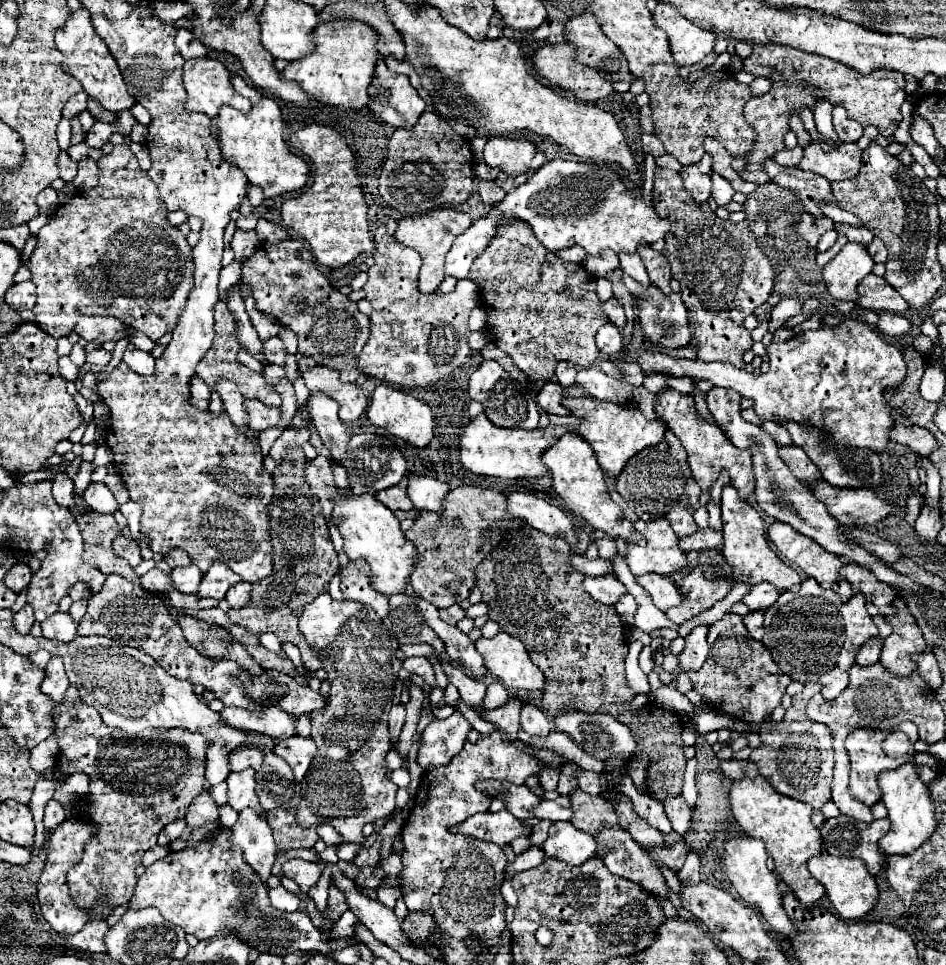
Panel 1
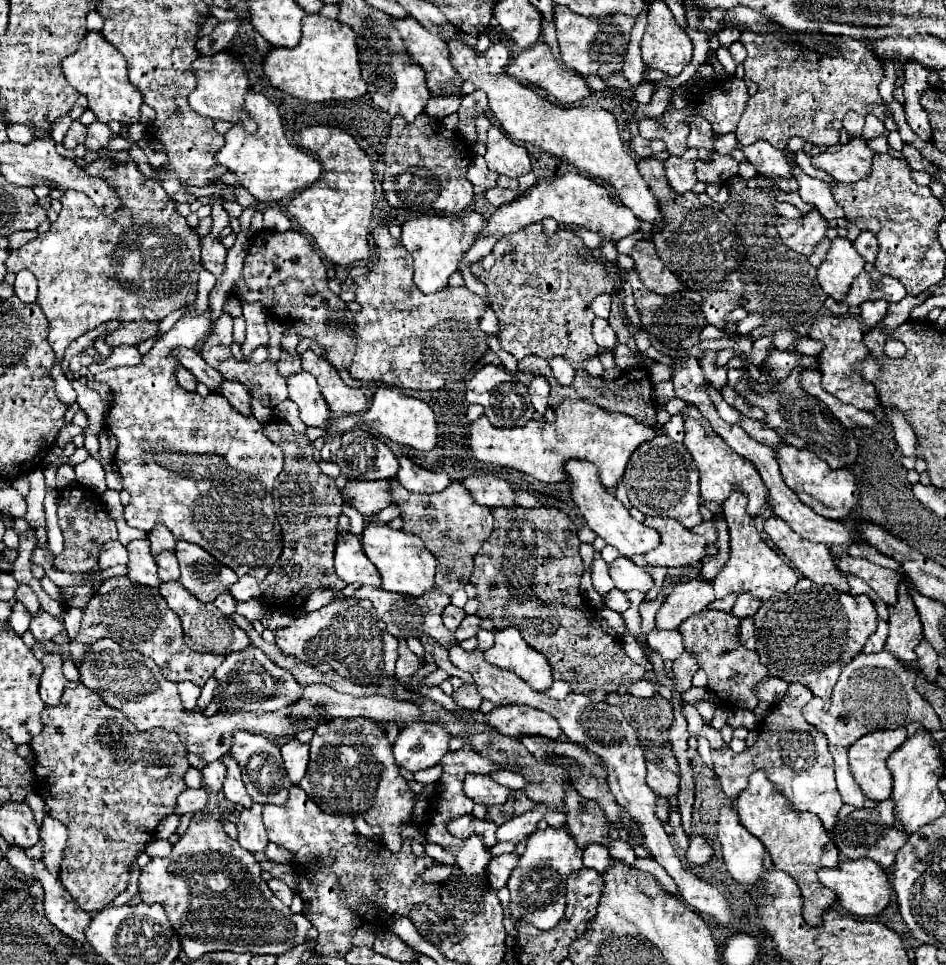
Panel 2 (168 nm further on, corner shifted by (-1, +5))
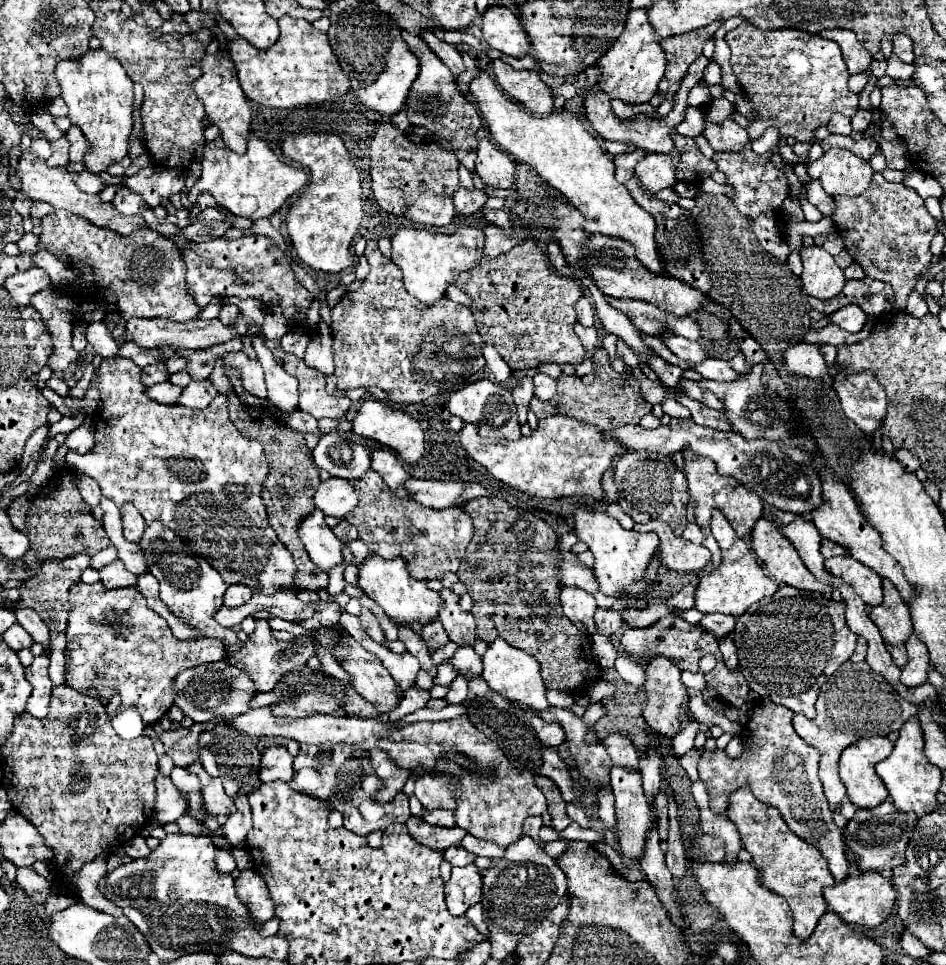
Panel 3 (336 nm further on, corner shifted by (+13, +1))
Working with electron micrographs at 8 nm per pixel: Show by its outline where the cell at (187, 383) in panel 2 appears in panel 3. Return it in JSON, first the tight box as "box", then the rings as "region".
{"box":[142,364,168,386],"region":[[[148,364],[142,368],[142,380],[144,380],[144,386],[152,386],[156,382],[166,382],[168,380],[168,374],[166,374],[166,366],[164,364]]]}

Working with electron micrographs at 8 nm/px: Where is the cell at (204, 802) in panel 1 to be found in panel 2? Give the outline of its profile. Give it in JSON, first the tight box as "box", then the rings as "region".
{"box":[176,790,206,814],"region":[[[184,790],[178,796],[178,808],[176,814],[194,814],[202,810],[206,804],[206,792],[204,790]]]}

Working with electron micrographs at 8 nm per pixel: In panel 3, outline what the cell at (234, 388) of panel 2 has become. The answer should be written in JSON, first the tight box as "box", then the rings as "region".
{"box":[178,380,218,410],"region":[[[198,380],[198,382],[190,382],[182,396],[178,398],[178,404],[188,406],[188,408],[196,408],[202,410],[206,408],[214,398],[218,396],[218,390],[212,386],[210,380]]]}

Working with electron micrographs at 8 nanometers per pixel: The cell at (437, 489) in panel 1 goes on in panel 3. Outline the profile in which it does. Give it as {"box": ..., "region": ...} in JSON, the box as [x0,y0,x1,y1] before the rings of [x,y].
{"box":[372,450,408,498],"region":[[[388,450],[372,452],[372,470],[384,478],[384,482],[396,496],[408,498],[408,492],[402,486],[404,480],[408,478],[408,474],[404,472],[404,468],[400,466],[398,458],[392,452],[388,452]]]}

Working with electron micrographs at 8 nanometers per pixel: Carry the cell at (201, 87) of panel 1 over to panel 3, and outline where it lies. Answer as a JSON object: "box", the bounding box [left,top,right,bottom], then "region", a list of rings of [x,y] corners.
{"box":[194,54,252,154],"region":[[[206,54],[204,60],[202,60],[202,76],[200,76],[200,80],[194,82],[194,92],[204,102],[206,116],[210,118],[210,122],[220,128],[224,144],[232,152],[244,154],[246,142],[248,142],[248,136],[250,136],[250,130],[252,130],[250,128],[252,110],[250,110],[250,104],[248,104],[242,88],[240,88],[232,60],[228,56],[222,56],[222,54],[214,54],[214,56]]]}

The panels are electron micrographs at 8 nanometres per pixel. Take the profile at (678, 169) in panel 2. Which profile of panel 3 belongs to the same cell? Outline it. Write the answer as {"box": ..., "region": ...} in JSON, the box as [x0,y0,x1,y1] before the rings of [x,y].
{"box":[636,154,676,192],"region":[[[646,154],[636,164],[636,178],[650,192],[670,188],[676,184],[676,154]]]}

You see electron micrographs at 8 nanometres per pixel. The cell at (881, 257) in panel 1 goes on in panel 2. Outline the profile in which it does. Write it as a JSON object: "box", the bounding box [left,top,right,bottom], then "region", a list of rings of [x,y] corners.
{"box":[854,232,878,262],"region":[[[862,232],[854,240],[854,248],[864,256],[866,262],[874,262],[878,256],[878,240],[876,236],[872,236],[872,232]]]}

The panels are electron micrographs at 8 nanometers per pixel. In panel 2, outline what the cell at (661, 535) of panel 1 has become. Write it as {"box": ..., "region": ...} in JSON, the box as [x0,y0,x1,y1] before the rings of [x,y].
{"box":[644,518,706,566],"region":[[[644,518],[644,526],[650,526],[660,534],[658,548],[644,556],[650,566],[688,566],[706,556],[704,538],[672,518]]]}

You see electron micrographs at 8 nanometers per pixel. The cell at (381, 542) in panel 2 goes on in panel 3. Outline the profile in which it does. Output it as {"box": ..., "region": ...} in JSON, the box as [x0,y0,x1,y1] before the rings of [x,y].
{"box":[358,556,444,626],"region":[[[368,556],[366,562],[360,566],[360,574],[358,574],[358,588],[372,598],[388,616],[396,626],[408,626],[416,620],[420,620],[420,624],[428,624],[432,620],[438,618],[440,608],[444,608],[444,600],[440,598],[440,592],[432,592],[426,582],[422,580],[414,580],[402,558],[394,558],[394,560],[382,560],[380,556]]]}

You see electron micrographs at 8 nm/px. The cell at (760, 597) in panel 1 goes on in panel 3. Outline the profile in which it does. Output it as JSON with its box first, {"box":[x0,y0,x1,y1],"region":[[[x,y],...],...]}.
{"box":[700,614,736,640],"region":[[[706,614],[700,620],[700,626],[708,628],[708,632],[712,632],[718,640],[728,636],[734,630],[734,624],[736,624],[736,618],[734,616],[724,616],[724,614]]]}

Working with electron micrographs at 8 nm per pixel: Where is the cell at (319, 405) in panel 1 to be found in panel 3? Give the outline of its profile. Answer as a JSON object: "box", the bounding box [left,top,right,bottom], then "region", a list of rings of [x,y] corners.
{"box":[254,336,298,412],"region":[[[254,336],[254,350],[256,350],[256,360],[264,368],[268,398],[282,412],[294,412],[298,406],[298,380],[288,372],[284,372],[284,368],[274,360],[272,352],[264,346],[262,336]]]}

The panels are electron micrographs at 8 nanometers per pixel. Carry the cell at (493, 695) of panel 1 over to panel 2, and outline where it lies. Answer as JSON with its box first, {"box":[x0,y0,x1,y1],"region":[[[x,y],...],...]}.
{"box":[452,684,482,710],"region":[[[468,684],[468,686],[460,686],[458,690],[452,692],[452,698],[458,706],[462,708],[472,708],[472,710],[478,710],[480,704],[482,704],[482,696],[478,696],[478,692],[474,692],[474,686]]]}

